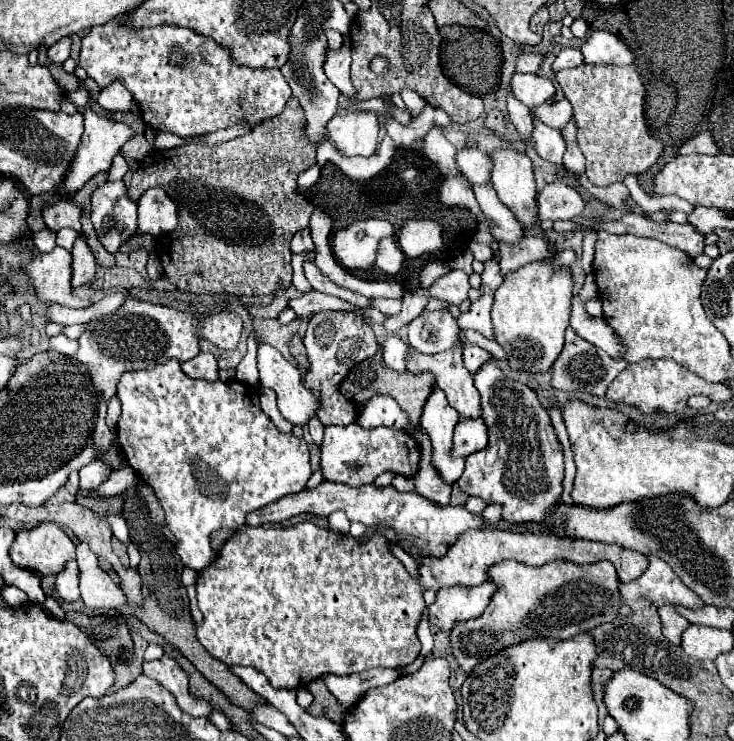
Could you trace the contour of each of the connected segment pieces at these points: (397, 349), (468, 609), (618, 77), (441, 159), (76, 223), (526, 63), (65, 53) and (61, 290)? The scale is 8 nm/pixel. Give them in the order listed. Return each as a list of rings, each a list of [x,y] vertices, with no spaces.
[[[390,335],[384,343],[384,361],[394,371],[408,371],[406,357],[410,353],[410,345],[400,335]]]
[[[484,581],[482,585],[476,587],[452,585],[452,587],[438,589],[436,601],[428,607],[430,611],[428,619],[442,631],[450,631],[454,621],[480,617],[494,593],[496,593],[494,581]]]
[[[582,63],[578,67],[558,71],[556,81],[574,107],[574,119],[578,125],[578,145],[586,157],[586,177],[592,185],[608,187],[612,183],[622,181],[628,173],[638,175],[650,169],[658,161],[662,153],[662,143],[648,133],[644,119],[644,85],[640,81],[640,75],[636,73],[634,63],[630,63],[628,67],[588,67]]]
[[[434,125],[426,135],[424,135],[424,147],[422,147],[424,155],[434,161],[440,169],[440,173],[444,177],[452,177],[458,175],[458,167],[454,161],[456,155],[456,147],[442,135],[442,129],[438,125]]]
[[[60,201],[60,203],[54,203],[54,207],[44,207],[42,217],[44,217],[44,223],[48,225],[48,229],[52,229],[52,231],[58,231],[62,227],[80,231],[80,211],[82,209],[76,207],[74,203]]]
[[[526,54],[520,57],[516,71],[519,73],[536,73],[540,69],[540,63],[542,63],[542,57],[535,54]]]
[[[62,37],[60,41],[56,41],[50,49],[48,55],[52,61],[56,63],[64,63],[70,57],[70,49],[72,49],[72,37]]]
[[[54,247],[54,251],[46,255],[38,255],[30,265],[30,285],[38,291],[40,299],[56,301],[64,307],[74,305],[72,293],[72,255],[62,247]]]

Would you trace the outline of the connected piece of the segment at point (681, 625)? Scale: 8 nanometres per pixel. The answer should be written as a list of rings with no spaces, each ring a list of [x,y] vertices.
[[[660,607],[660,619],[662,619],[662,627],[664,627],[664,637],[672,643],[680,643],[680,635],[684,629],[688,629],[690,623],[668,607]]]

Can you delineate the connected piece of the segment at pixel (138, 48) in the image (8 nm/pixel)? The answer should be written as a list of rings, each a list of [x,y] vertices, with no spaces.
[[[126,15],[114,17],[106,25],[92,27],[92,31],[82,39],[80,67],[92,77],[100,87],[112,85],[116,79],[132,93],[140,107],[142,119],[154,131],[174,133],[178,137],[196,137],[204,133],[214,133],[220,129],[236,127],[240,121],[248,121],[254,127],[266,119],[274,119],[282,113],[286,101],[292,97],[288,83],[276,69],[252,69],[238,65],[228,47],[212,41],[212,37],[200,35],[190,29],[176,25],[156,25],[156,27],[128,27]]]

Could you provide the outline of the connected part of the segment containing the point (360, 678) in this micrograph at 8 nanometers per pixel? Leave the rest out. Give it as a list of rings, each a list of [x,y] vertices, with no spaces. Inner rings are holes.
[[[372,669],[366,673],[356,675],[324,675],[324,683],[330,689],[330,693],[346,707],[350,709],[358,699],[364,697],[364,693],[378,685],[388,685],[398,677],[398,673],[390,673],[390,669]]]

